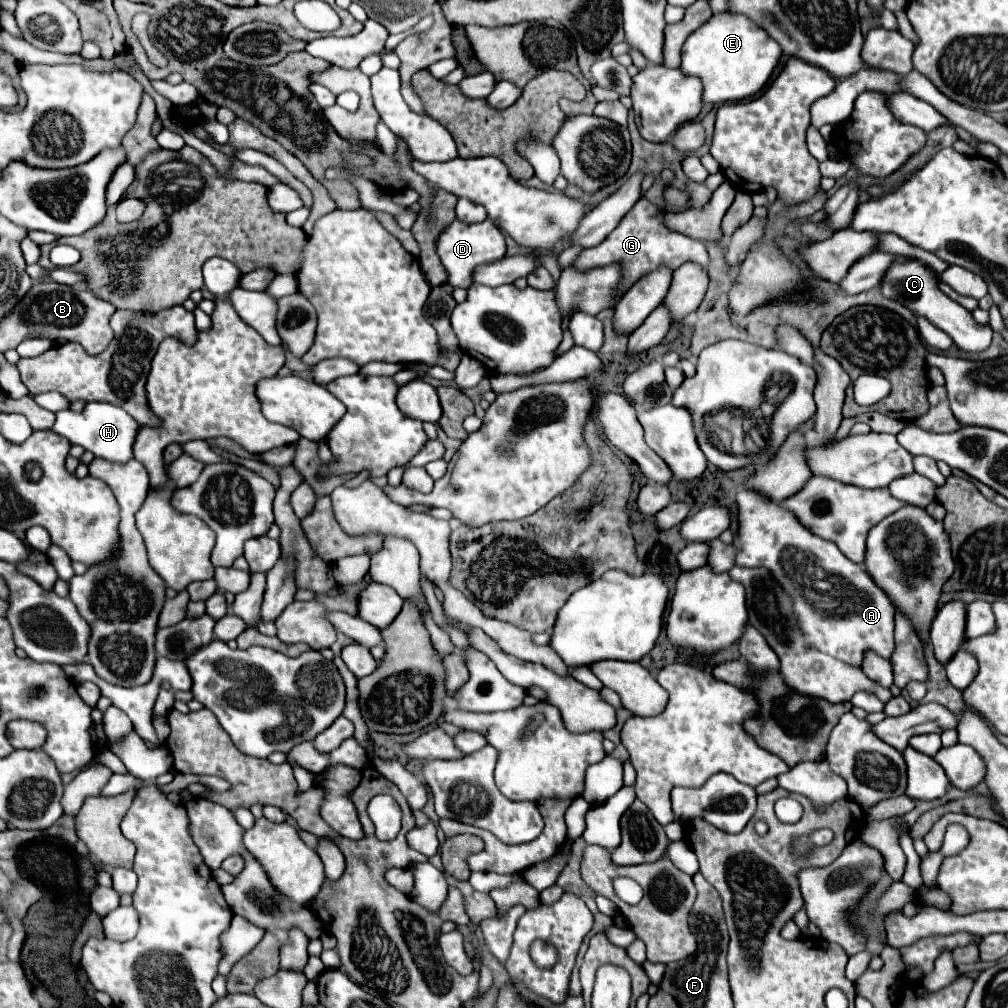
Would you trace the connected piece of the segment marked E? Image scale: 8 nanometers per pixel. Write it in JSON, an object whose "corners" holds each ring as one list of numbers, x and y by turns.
{"corners":[[720,12,714,14,704,28,698,28,692,36,688,36,682,48,680,70,686,76,696,76,702,80,704,104,724,104,744,100,760,92,772,76,780,54,782,50,776,40,772,40,748,18]]}

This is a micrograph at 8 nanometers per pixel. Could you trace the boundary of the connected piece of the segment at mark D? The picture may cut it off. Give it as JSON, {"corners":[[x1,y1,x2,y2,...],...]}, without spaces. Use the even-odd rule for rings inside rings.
{"corners":[[488,218,478,224,466,224,462,220,454,220,448,228,444,228,436,238,436,254,442,262,442,266,448,272,448,284,452,288,468,288,472,284,472,272,482,266,490,264,494,260,504,258,506,254,506,242,496,224]]}

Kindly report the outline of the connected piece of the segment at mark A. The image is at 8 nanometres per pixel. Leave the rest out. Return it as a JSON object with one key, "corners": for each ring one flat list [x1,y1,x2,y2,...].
{"corners":[[740,490,736,496,738,504,738,530,734,536,736,546,736,566,740,568,768,568,772,578,780,584,780,588,792,598,792,610,798,620,798,628,802,630,806,644,820,652,834,656,836,660,848,666,862,666,864,654,868,650,876,652,882,658,890,658,894,648,894,606,888,596,874,584,874,580,864,572,864,568,852,560,848,560,836,544,826,542,812,532,804,530,804,526,792,516,792,512,778,506,778,502,770,502,752,490]]}

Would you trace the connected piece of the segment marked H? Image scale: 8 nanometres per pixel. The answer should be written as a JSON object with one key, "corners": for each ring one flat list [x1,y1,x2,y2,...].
{"corners":[[88,402,84,410,78,414,70,410,56,412,56,422,52,426,52,432,68,438,72,444,82,446,84,450,90,450,98,458,104,458,114,464,126,464,134,458,132,446,140,432,140,424,118,406,112,406,108,402]]}

